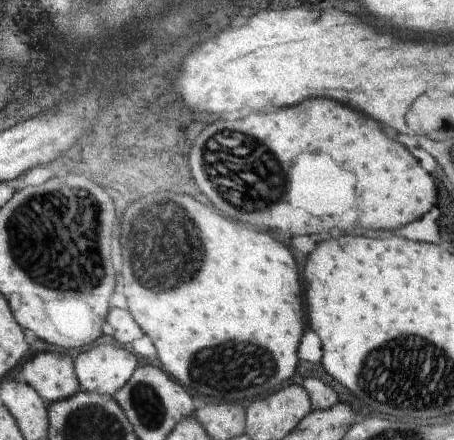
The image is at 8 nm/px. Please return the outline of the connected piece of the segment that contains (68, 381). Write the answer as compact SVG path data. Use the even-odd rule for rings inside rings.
M40 352L24 363L22 376L48 404L70 398L80 390L73 358L66 354Z

